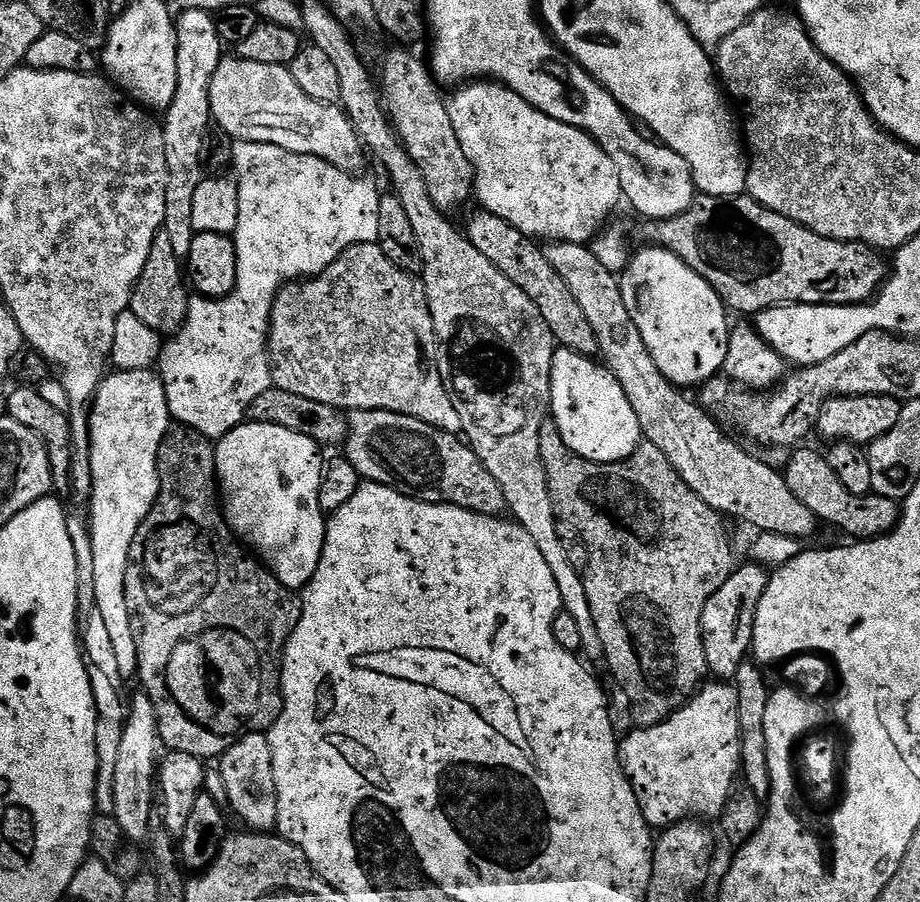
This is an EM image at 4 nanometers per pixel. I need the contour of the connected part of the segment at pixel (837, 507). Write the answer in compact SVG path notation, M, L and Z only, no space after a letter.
M808 446L797 447L791 453L793 456L788 462L788 468L783 469L783 473L790 490L798 494L798 502L802 502L802 506L809 507L817 521L829 520L834 527L841 528L848 535L845 537L856 542L887 536L896 527L902 511L897 501L875 494L867 496L850 494L850 490L846 490L842 482L838 482L838 474L834 474L827 455L820 453L819 456L814 449L804 447Z

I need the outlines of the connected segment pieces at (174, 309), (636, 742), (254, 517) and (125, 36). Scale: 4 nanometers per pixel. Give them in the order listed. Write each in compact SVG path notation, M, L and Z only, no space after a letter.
M162 230L154 238L154 246L150 246L150 258L146 258L146 266L142 266L142 274L132 291L130 311L161 338L171 338L182 330L186 322L189 299L185 265L174 251L169 235Z
M708 682L691 697L692 700L673 712L669 720L649 728L637 727L619 741L620 764L632 781L632 789L640 803L648 827L663 830L689 818L719 818L738 784L740 770L740 727L738 726L738 694L728 682Z
M245 422L215 441L218 496L228 527L245 545L253 544L255 555L274 573L282 586L302 590L314 578L324 549L326 513L318 506L318 490L324 477L325 461L320 460L321 445L306 434L294 434L283 426Z
M129 3L128 9L111 21L108 39L102 49L102 68L112 72L110 74L112 84L116 85L125 96L143 105L145 109L157 108L160 114L164 114L171 106L175 91L178 90L176 22L173 9L167 3L164 4Z

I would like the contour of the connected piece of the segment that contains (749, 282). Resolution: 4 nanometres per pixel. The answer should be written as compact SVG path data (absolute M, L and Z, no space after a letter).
M747 194L727 198L704 198L693 203L691 208L686 209L682 214L678 214L674 218L650 220L641 223L641 225L640 232L648 239L645 241L649 245L665 248L667 252L672 252L678 258L682 258L682 262L686 262L686 266L690 266L690 270L702 274L702 278L706 278L706 282L710 282L710 286L720 295L720 299L733 313L749 312L749 314L755 314L764 312L768 308L776 308L779 304L866 304L884 287L884 282L887 280L890 271L889 265L886 260L884 264L883 258L880 257L883 255L877 249L869 248L866 244L842 242L834 238L822 238L822 234L814 234L814 230L810 230L790 218L782 218L782 214L774 214L774 210L762 206L754 197Z

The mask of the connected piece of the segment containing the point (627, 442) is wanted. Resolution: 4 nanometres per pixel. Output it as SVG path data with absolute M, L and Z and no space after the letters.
M557 347L552 367L552 402L550 405L551 419L555 420L562 434L564 444L574 450L582 458L599 464L613 464L632 456L634 450L642 442L638 414L634 414L634 406L630 406L630 398L626 398L626 390L618 386L618 378L608 371L603 363L591 356L580 356L568 348Z

